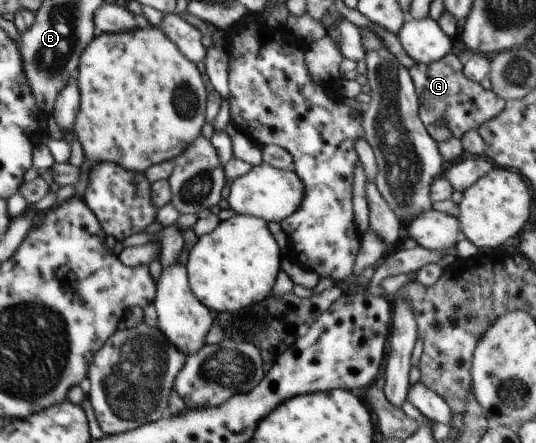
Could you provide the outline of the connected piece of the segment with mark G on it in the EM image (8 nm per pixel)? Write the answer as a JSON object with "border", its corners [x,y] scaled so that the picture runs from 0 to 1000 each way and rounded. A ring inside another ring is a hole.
{"border":[[[843,117],[800,147],[774,142],[761,163],[782,221],[784,271],[815,323],[828,323],[840,312],[860,314],[866,300],[892,293],[899,278],[909,278],[940,248],[944,228],[920,203],[907,205],[894,185],[871,178],[862,142]]]}

